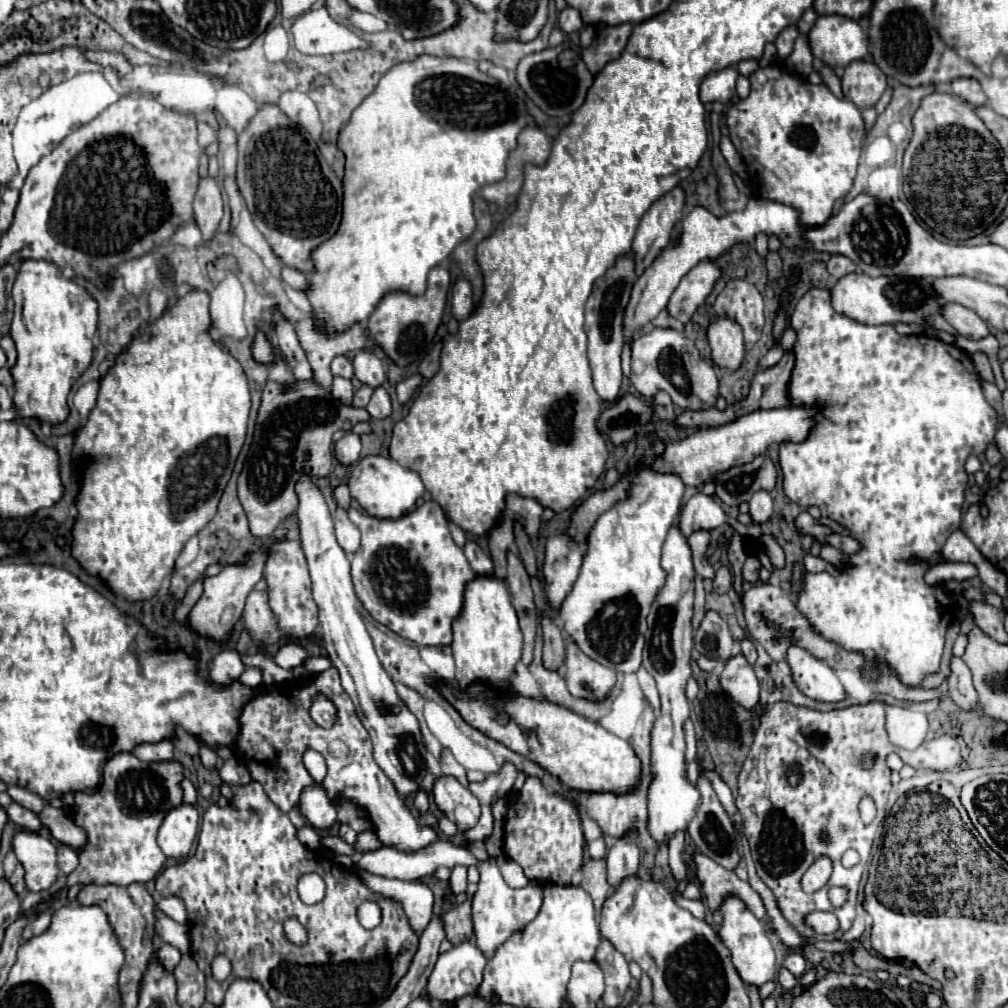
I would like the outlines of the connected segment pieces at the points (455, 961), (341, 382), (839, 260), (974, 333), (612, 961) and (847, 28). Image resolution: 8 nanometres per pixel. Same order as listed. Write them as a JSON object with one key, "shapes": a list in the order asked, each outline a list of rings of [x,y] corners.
{"shapes":[[[[463,941],[461,945],[441,953],[437,965],[429,977],[427,995],[439,1001],[457,1001],[467,993],[473,993],[483,977],[487,959],[475,941]]],[[[335,377],[335,379],[333,379],[331,393],[333,393],[333,397],[337,397],[341,403],[349,405],[349,403],[351,403],[351,397],[353,397],[353,385],[351,385],[351,381],[345,379],[345,377]]],[[[831,255],[829,263],[827,263],[827,271],[831,273],[833,281],[837,281],[837,279],[849,275],[849,273],[855,273],[857,267],[853,265],[853,261],[849,261],[849,259],[843,257],[843,255]]],[[[945,305],[943,307],[943,317],[953,325],[953,329],[967,337],[967,339],[983,339],[989,335],[989,327],[987,323],[977,317],[977,313],[973,313],[971,309],[963,307],[963,305]]],[[[601,937],[601,943],[595,953],[595,963],[601,967],[605,975],[605,993],[603,993],[605,1007],[617,1007],[623,1001],[623,995],[631,981],[627,961],[625,957],[621,957],[621,953],[609,939]]],[[[821,15],[809,31],[813,55],[829,67],[847,67],[851,61],[871,61],[869,35],[853,19]]]]}

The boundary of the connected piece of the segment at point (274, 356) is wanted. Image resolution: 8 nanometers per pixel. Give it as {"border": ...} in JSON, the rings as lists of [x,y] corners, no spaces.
{"border":[[[257,333],[255,345],[253,345],[253,357],[255,357],[255,361],[259,361],[259,363],[271,363],[271,361],[283,359],[283,355],[273,349],[273,345],[269,343],[269,339],[267,339],[263,333]]]}

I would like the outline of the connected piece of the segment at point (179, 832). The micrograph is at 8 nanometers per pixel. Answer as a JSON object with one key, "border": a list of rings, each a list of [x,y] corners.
{"border":[[[181,803],[165,815],[165,819],[159,827],[157,843],[167,857],[181,859],[181,857],[189,855],[193,841],[197,837],[197,831],[199,831],[197,809],[189,803]]]}

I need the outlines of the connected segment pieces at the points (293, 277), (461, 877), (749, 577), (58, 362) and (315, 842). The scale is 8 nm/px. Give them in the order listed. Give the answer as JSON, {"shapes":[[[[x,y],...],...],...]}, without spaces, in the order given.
{"shapes":[[[[285,267],[283,273],[281,273],[281,279],[283,279],[289,287],[293,287],[295,291],[299,291],[299,293],[307,293],[309,287],[311,287],[311,285],[309,285],[309,277],[307,277],[305,273],[297,271],[297,269]]],[[[455,865],[453,867],[453,873],[451,873],[451,889],[455,893],[467,891],[467,867],[463,867],[463,865]]],[[[749,555],[743,565],[743,579],[749,583],[759,583],[759,569],[761,569],[759,559],[755,555]]],[[[25,259],[17,273],[13,285],[13,321],[11,321],[11,339],[17,345],[17,363],[11,369],[15,379],[13,403],[21,417],[39,417],[51,423],[65,421],[69,415],[67,395],[77,377],[89,367],[93,357],[93,335],[97,331],[97,301],[89,295],[85,287],[61,275],[57,265],[51,261],[33,261]]],[[[305,825],[303,829],[299,829],[297,831],[297,837],[299,837],[299,841],[305,845],[305,847],[309,847],[309,849],[319,849],[321,847],[321,837],[319,837],[319,833],[311,827],[311,825]]]]}

